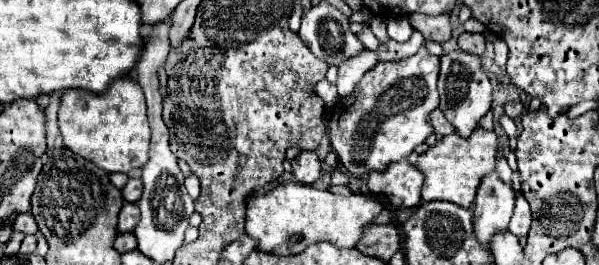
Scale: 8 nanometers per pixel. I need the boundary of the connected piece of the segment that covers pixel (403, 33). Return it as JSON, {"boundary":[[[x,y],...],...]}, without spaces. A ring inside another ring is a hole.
{"boundary":[[[396,16],[388,20],[388,36],[396,42],[406,42],[412,34],[412,26],[406,16]]]}

